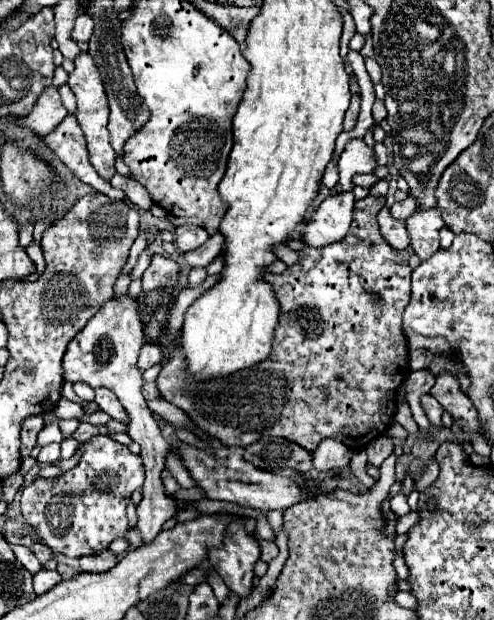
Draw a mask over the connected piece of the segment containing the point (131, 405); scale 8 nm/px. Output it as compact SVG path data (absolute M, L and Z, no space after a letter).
M121 296L117 300L109 300L101 306L101 310L87 322L87 326L71 340L63 356L63 378L69 382L87 382L91 388L105 386L113 390L123 404L129 416L129 436L133 442L141 446L141 458L145 466L145 484L143 484L143 500L137 504L137 530L143 536L143 542L149 544L161 532L165 520L175 516L175 500L165 494L161 482L163 460L169 450L169 444L161 436L159 424L153 418L153 412L147 408L145 398L141 394L143 372L137 368L139 350L145 344L143 324L137 316L137 300L129 296Z

